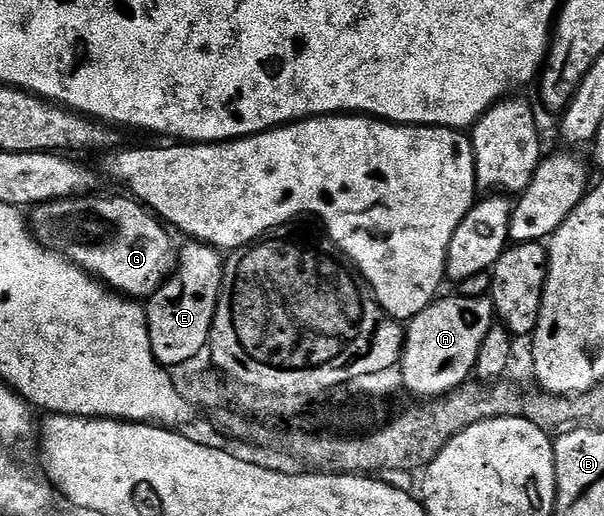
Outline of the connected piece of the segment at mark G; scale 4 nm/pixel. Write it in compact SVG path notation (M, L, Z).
M125 194L101 195L72 196L36 205L28 213L27 223L40 244L61 253L65 259L97 277L114 292L130 298L148 298L159 290L163 281L174 275L179 255L178 245L173 245L173 240L169 237L170 229L154 213L148 211L144 204Z

